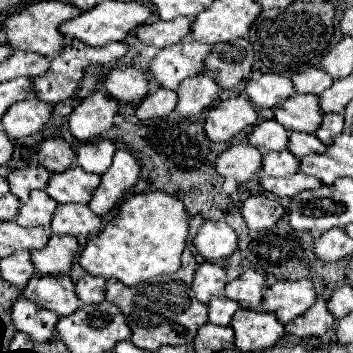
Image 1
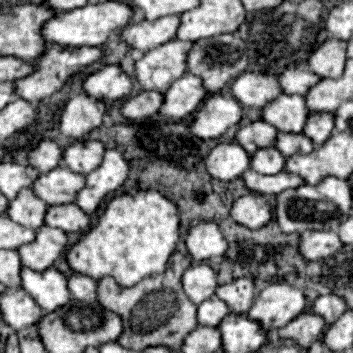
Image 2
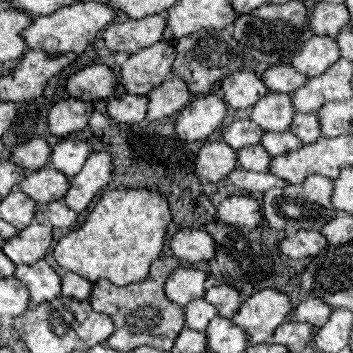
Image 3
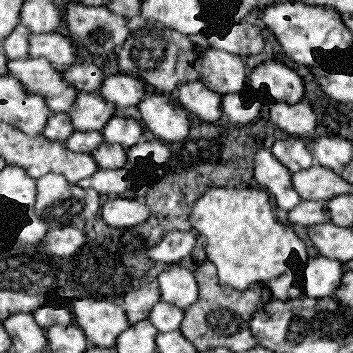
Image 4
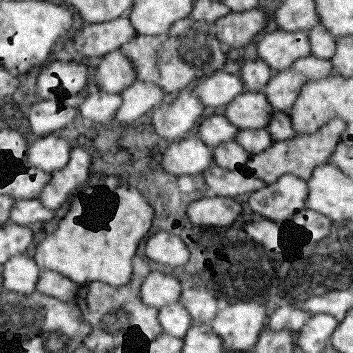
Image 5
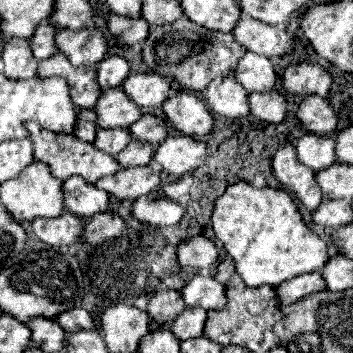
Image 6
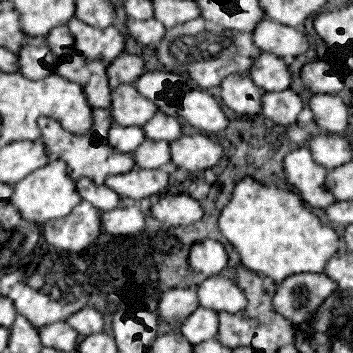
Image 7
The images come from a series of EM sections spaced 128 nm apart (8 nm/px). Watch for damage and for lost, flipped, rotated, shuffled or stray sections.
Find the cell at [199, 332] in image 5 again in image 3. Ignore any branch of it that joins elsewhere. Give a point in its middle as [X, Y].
[226, 338]

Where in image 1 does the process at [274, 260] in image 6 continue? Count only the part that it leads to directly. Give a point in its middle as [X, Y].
[152, 231]

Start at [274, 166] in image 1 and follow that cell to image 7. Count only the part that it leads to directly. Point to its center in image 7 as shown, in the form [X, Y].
[152, 154]

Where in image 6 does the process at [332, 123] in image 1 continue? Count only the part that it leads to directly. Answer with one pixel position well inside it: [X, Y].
[85, 125]

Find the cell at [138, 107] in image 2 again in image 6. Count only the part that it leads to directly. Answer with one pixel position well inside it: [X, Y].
[270, 108]

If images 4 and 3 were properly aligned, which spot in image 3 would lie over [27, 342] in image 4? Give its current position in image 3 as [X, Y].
[325, 342]

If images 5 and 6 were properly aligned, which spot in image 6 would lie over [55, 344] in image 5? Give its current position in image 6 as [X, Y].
[297, 344]

